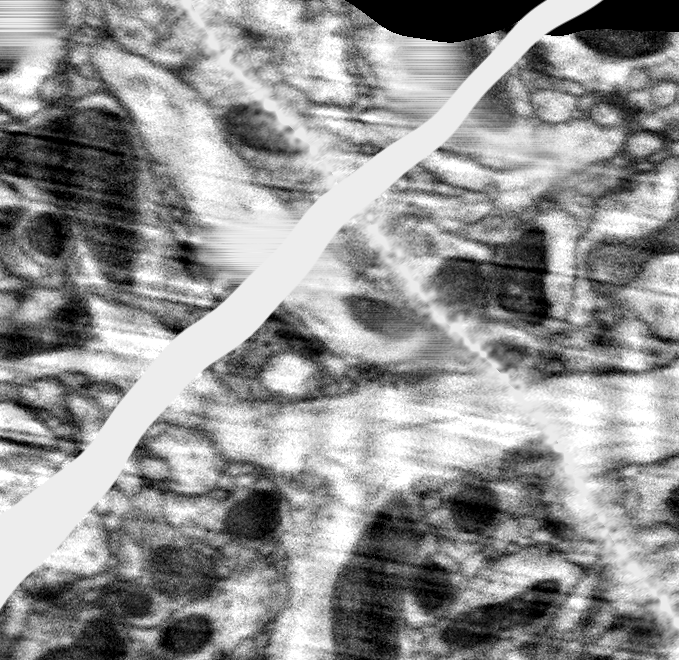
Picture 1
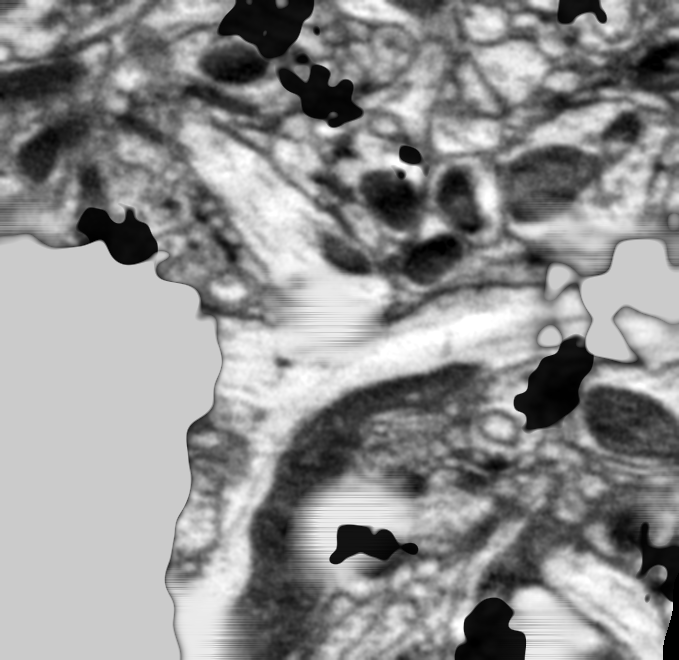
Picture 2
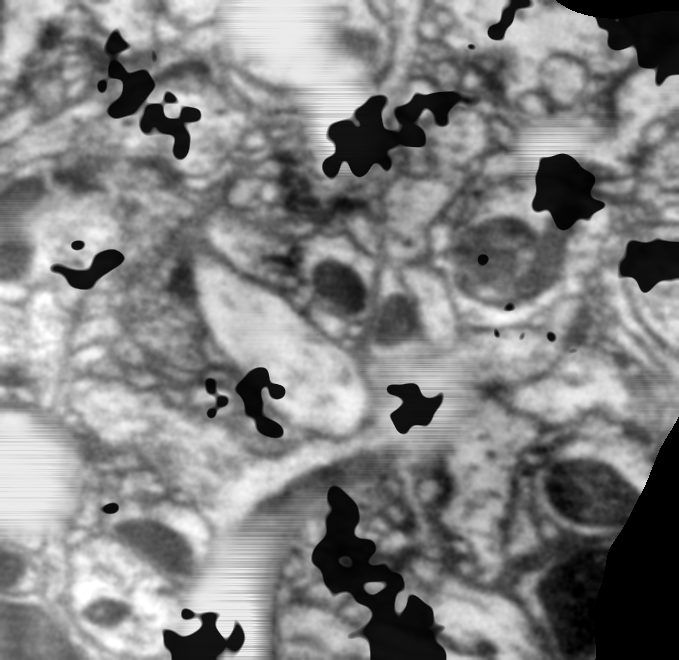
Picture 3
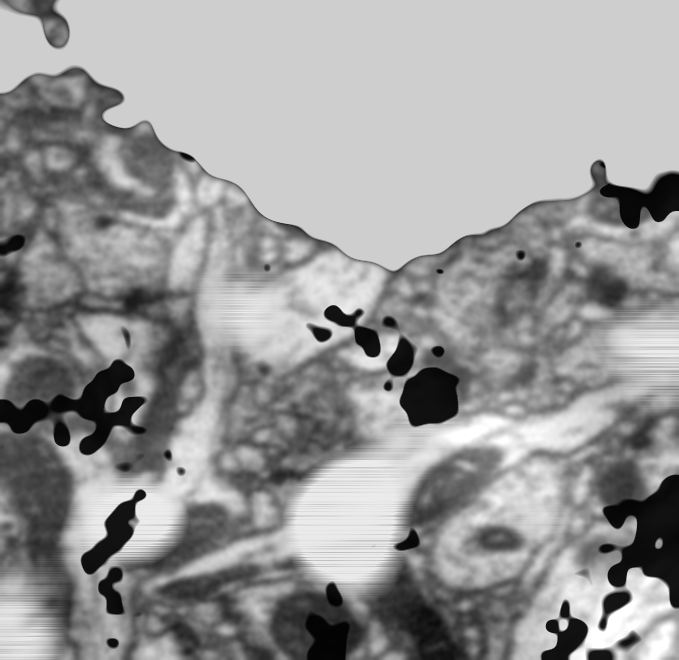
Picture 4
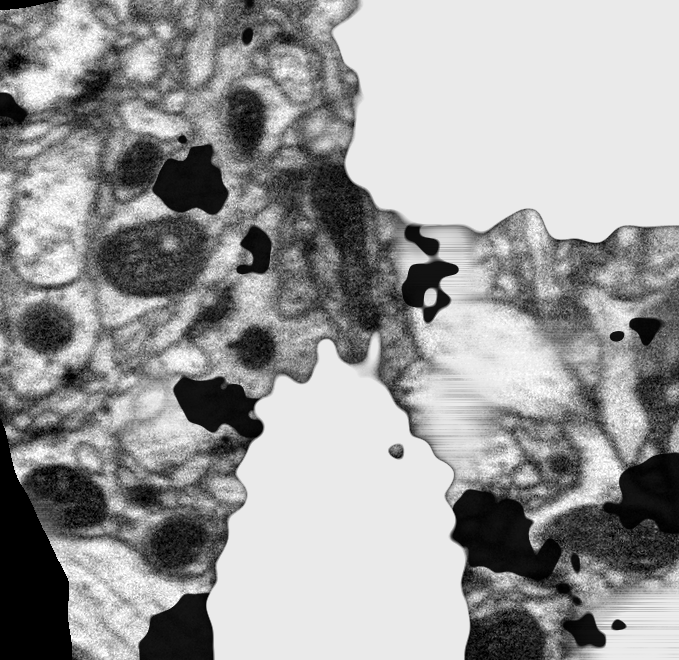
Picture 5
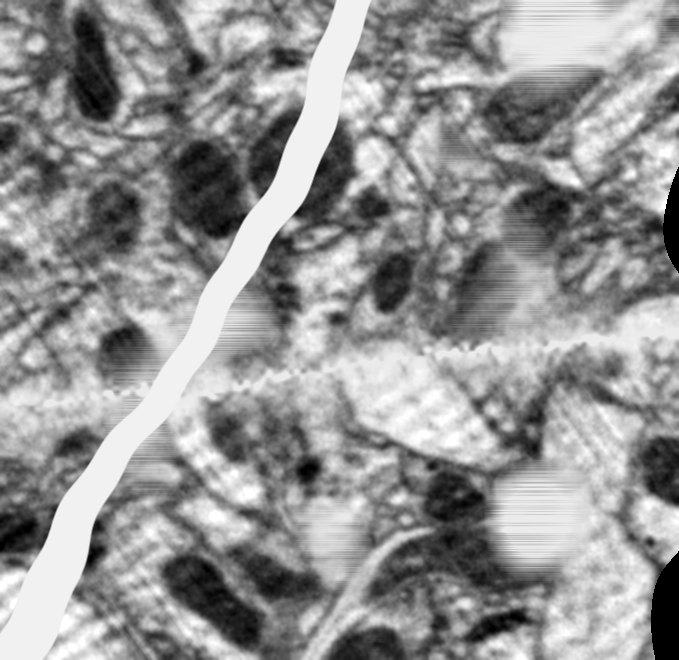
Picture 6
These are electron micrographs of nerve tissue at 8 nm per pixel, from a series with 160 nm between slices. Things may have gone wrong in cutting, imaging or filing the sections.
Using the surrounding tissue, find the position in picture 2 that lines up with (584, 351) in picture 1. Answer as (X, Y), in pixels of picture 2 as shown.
(505, 260)

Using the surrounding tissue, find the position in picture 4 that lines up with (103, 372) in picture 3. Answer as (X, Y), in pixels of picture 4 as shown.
(529, 298)

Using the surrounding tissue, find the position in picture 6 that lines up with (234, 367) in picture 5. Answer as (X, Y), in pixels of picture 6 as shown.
(99, 367)

